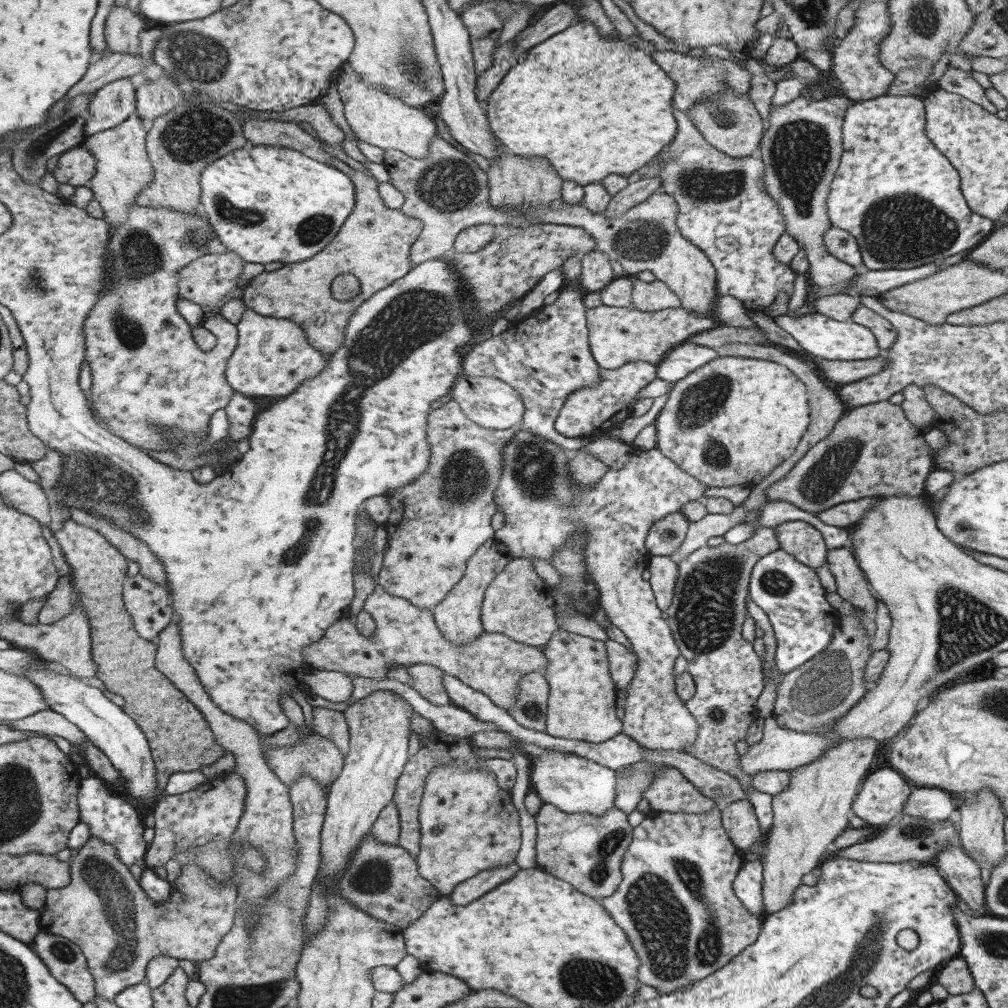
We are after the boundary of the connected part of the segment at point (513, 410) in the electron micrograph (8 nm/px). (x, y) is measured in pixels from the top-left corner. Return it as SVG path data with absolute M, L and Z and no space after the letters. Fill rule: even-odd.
M461 374L448 393L452 398L451 400L455 401L462 410L462 413L471 422L483 428L493 430L517 428L524 413L523 401L516 390L512 389L506 382L497 380L497 378L485 378L485 376L469 378Z

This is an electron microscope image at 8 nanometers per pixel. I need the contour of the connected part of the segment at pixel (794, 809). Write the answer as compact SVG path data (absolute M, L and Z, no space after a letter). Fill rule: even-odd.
M873 738L843 740L823 752L821 756L806 765L789 771L789 784L785 790L772 795L772 823L763 840L760 863L762 864L762 901L764 916L777 913L792 899L794 890L801 884L801 876L818 867L826 858L831 842L849 828L847 818L851 815L850 806L859 785L867 776L871 760L881 747Z

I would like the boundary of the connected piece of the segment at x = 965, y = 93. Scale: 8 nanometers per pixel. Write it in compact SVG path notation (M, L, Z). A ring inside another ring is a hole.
M947 64L937 86L947 92L965 97L967 100L982 106L991 114L997 112L995 106L985 97L984 88L979 86L974 78L971 78L970 71L965 72Z

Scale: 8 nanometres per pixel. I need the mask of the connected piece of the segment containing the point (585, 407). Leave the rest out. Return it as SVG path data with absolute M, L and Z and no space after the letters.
M642 360L627 363L614 370L599 369L599 381L596 385L573 389L566 396L566 401L554 420L554 429L565 438L599 434L626 419L639 390L654 379L655 367Z

